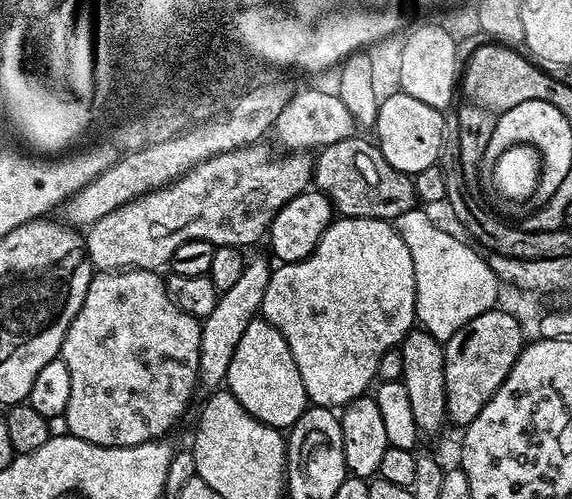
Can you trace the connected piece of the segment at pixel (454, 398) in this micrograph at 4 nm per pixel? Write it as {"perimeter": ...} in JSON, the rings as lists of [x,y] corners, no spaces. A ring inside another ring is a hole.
{"perimeter":[[[497,308],[482,312],[482,316],[474,316],[454,336],[443,343],[446,360],[446,408],[448,422],[463,428],[471,424],[474,416],[482,412],[484,405],[494,396],[494,392],[506,380],[510,368],[514,368],[514,360],[524,351],[526,337],[520,327],[521,319],[510,312]]]}

